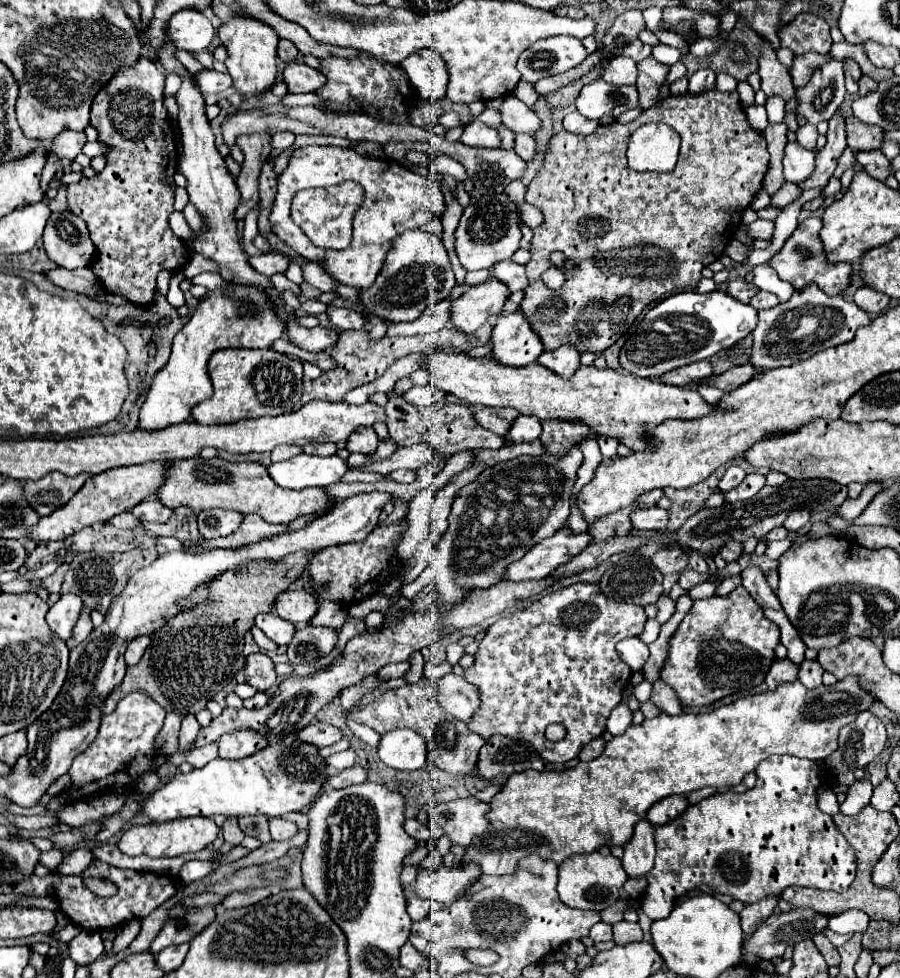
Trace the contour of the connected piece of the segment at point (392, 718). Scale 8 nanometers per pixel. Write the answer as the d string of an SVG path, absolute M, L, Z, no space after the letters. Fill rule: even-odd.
M422 678L416 684L406 684L402 688L386 690L374 702L366 706L354 706L352 710L346 712L346 716L358 724L370 726L378 734L386 734L396 728L410 728L426 738L428 752L430 752L428 760L438 770L444 770L448 774L472 774L474 762L478 760L478 752L486 742L478 734L468 730L464 722L458 722L458 718L446 714L442 706L438 706L434 696L436 696L436 686L428 678Z

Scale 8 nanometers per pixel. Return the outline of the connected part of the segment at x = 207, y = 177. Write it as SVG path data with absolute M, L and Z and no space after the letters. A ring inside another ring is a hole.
M168 28L164 30L164 42L162 46L156 50L156 64L160 64L164 68L166 74L178 74L182 76L182 86L176 92L176 102L180 106L180 114L178 114L178 128L182 134L182 148L184 154L178 160L178 172L182 176L188 178L188 194L190 194L190 202L198 208L198 212L202 212L206 216L208 222L208 232L204 236L200 236L198 240L194 240L194 248L198 254L202 254L204 258L212 260L218 264L218 274L224 280L230 280L234 284L244 284L244 282L252 282L258 286L270 286L270 290L276 290L270 282L270 278L264 278L262 274L258 274L250 264L248 264L248 256L242 250L242 244L238 242L236 236L236 222L234 222L234 210L238 206L238 188L234 178L228 174L224 158L218 154L216 146L214 146L214 134L210 130L210 124L206 120L204 108L206 102L202 98L202 92L198 90L194 76L182 66L182 62L176 58L178 48L174 46L172 38L168 36Z

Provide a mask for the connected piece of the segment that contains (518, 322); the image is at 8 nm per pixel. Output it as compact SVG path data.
M522 312L500 314L492 330L492 356L506 366L528 366L536 362L544 346Z

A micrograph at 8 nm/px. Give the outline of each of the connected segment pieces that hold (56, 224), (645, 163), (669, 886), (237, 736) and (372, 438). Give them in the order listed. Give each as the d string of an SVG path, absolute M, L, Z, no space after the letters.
M52 212L42 242L48 258L68 270L90 268L98 254L94 242L88 238L86 222L72 212Z
M644 124L628 144L628 166L636 172L670 172L678 162L680 138L666 124Z
M770 756L766 760L762 760L756 768L756 786L752 790L746 790L742 794L738 792L722 792L722 794L714 794L698 804L692 804L688 806L678 818L674 818L672 822L668 822L666 826L658 826L656 832L654 832L654 840L656 840L656 862L654 862L654 868L650 870L650 874L646 876L648 878L648 888L642 896L642 912L652 918L652 920L660 920L660 918L668 918L668 914L672 912L672 900L676 900L678 896L686 894L688 890L694 890L696 886L700 884L706 884L710 886L712 890L720 892L720 894L726 894L734 900L740 900L744 904L754 904L754 902L760 902L768 896L780 896L784 892L784 888L788 886L808 886L808 888L818 888L818 890L834 890L834 892L842 892L846 890L852 880L856 878L856 852L854 848L846 842L846 838L842 836L842 832L838 832L838 828L834 826L834 820L830 814L822 812L818 808L818 790L826 784L826 768L822 768L818 762L814 760L806 760L806 758L796 758L796 756Z
M234 730L218 740L222 758L246 758L266 746L266 738L256 730Z
M360 426L350 434L348 438L348 450L350 452L362 452L362 454L374 454L378 446L378 434L374 432L372 426Z

